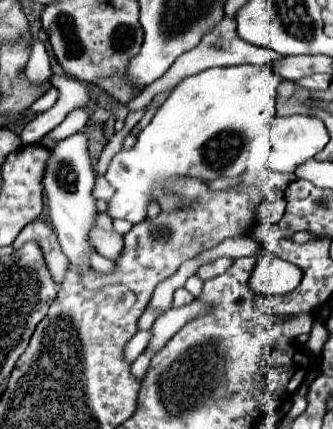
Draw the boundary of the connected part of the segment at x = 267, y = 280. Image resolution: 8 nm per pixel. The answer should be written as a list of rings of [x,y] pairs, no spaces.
[[[271,252],[257,256],[257,268],[251,274],[251,290],[263,296],[285,294],[299,286],[301,270],[295,264],[289,264],[281,258],[275,258]]]

